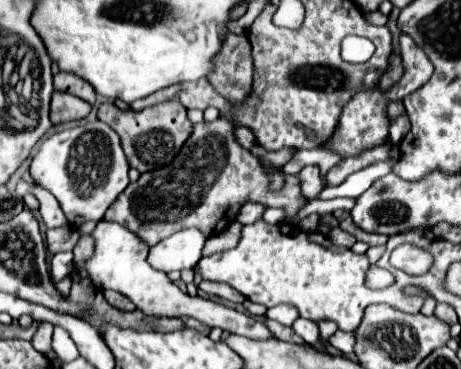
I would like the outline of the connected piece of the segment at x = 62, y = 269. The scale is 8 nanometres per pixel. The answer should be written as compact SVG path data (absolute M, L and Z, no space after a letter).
M60 252L52 258L50 264L50 280L52 284L58 284L60 280L64 280L70 274L70 262L72 262L72 254L70 252Z

